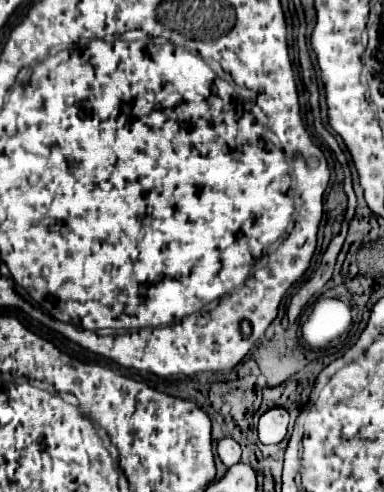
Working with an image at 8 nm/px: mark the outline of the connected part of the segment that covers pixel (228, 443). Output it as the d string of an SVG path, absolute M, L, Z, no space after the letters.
M230 436L220 438L216 450L218 450L218 456L220 456L220 460L224 462L226 468L230 464L238 464L240 462L240 446L238 446L238 442L234 438L230 438Z

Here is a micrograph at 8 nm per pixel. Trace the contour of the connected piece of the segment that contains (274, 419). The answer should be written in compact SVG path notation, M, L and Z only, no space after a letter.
M270 408L260 416L258 438L262 444L280 444L286 436L288 412L284 408Z

